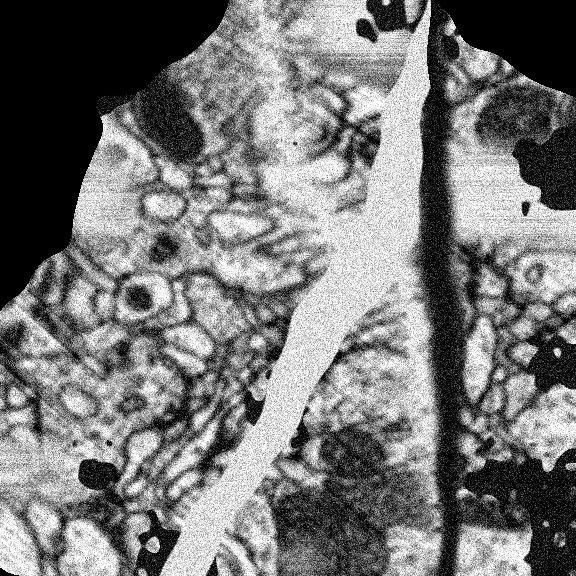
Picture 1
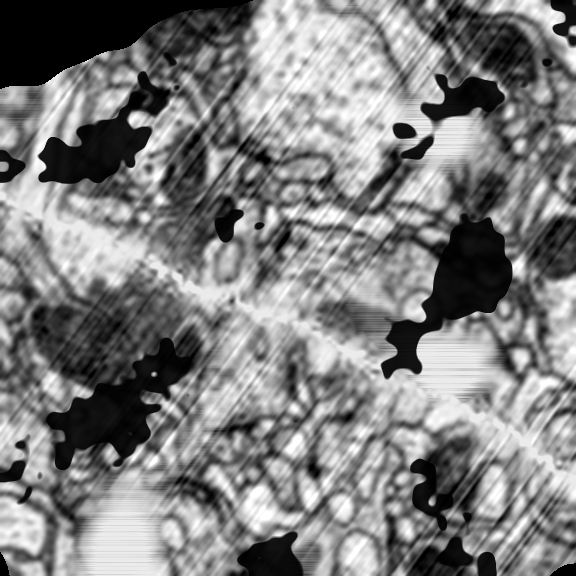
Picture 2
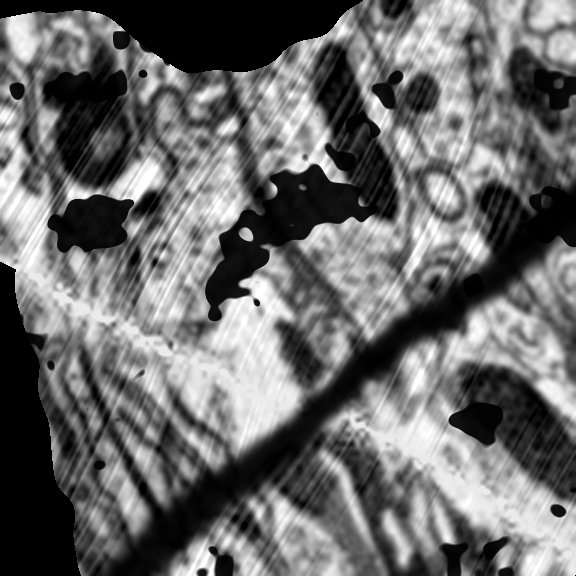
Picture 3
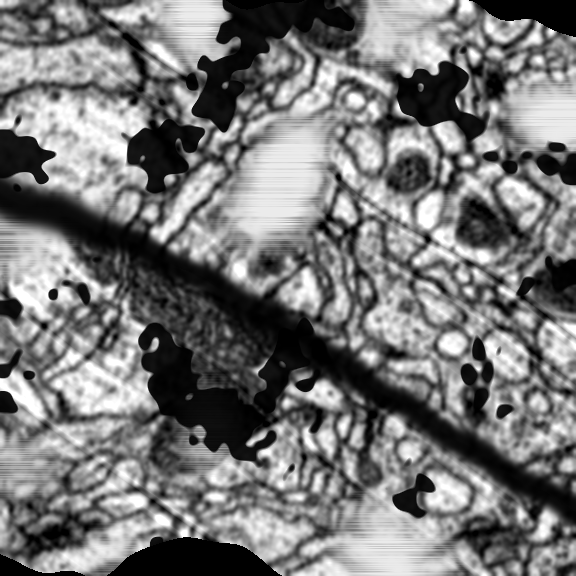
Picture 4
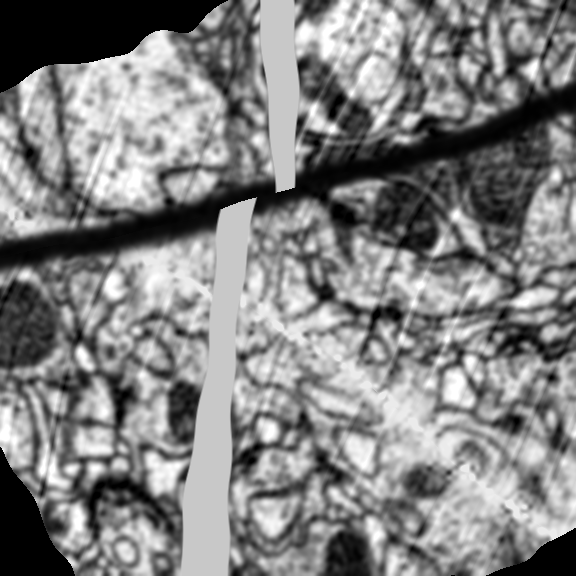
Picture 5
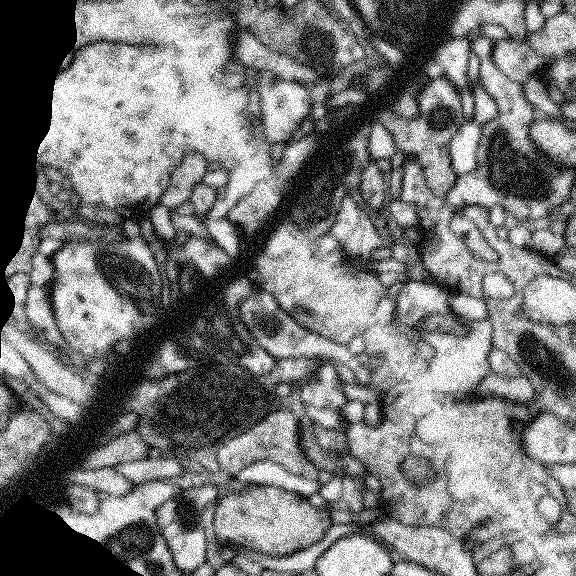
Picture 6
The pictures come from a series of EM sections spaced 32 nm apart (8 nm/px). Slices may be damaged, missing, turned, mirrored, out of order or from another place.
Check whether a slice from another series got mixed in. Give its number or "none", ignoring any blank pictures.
3

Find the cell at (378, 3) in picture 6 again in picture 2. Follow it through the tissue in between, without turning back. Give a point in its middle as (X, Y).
(568, 246)

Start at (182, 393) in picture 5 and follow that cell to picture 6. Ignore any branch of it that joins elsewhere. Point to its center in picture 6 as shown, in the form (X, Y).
(428, 137)

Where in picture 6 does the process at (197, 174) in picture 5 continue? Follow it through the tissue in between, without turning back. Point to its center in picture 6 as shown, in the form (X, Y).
(189, 174)

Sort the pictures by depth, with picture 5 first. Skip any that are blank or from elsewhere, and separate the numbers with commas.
5, 1, 4, 2, 6

